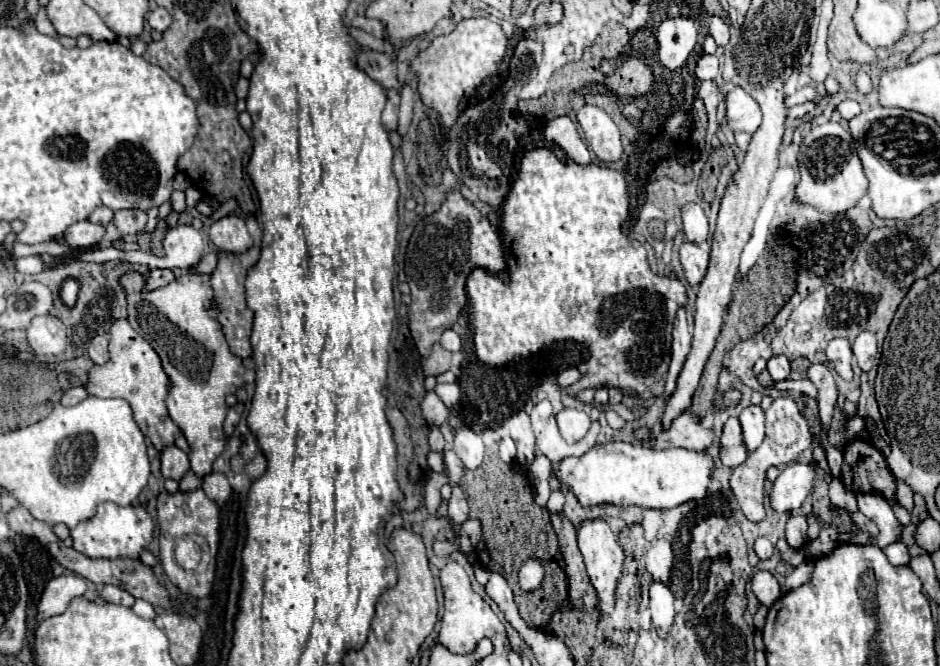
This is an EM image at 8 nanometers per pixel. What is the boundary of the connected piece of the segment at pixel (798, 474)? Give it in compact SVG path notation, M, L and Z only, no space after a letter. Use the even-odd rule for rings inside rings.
M790 463L780 477L774 481L770 505L776 511L796 511L812 495L816 487L816 471L812 465L804 463Z

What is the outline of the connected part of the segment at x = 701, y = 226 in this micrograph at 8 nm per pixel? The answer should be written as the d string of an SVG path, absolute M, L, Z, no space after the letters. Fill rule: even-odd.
M686 203L682 207L684 237L692 243L704 243L708 239L708 219L698 203Z

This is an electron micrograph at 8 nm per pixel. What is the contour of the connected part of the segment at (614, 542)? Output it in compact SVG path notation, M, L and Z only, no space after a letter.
M584 519L582 521L582 525L578 527L578 547L584 555L588 577L598 591L602 615L609 615L616 603L616 589L618 589L618 583L624 573L624 563L626 563L624 549L620 547L616 535L612 533L612 529L608 527L608 523L604 519Z

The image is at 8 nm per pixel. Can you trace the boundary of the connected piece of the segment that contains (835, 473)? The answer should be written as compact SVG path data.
M822 441L824 449L826 449L826 457L828 457L828 467L832 471L832 477L836 479L842 479L842 461L844 461L844 455L840 449L834 449L828 441Z

